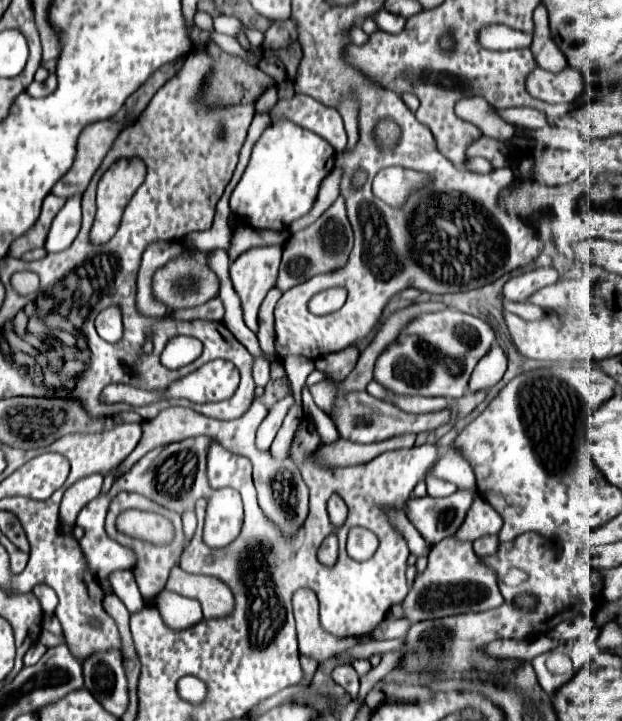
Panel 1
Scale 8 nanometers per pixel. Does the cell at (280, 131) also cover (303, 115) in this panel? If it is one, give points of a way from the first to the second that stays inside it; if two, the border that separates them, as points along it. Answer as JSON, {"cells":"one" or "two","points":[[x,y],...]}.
{"cells":"two","points":[[273,122],[279,121],[282,117],[287,117],[297,126],[310,130],[324,138],[329,144],[332,144],[336,152]]}

